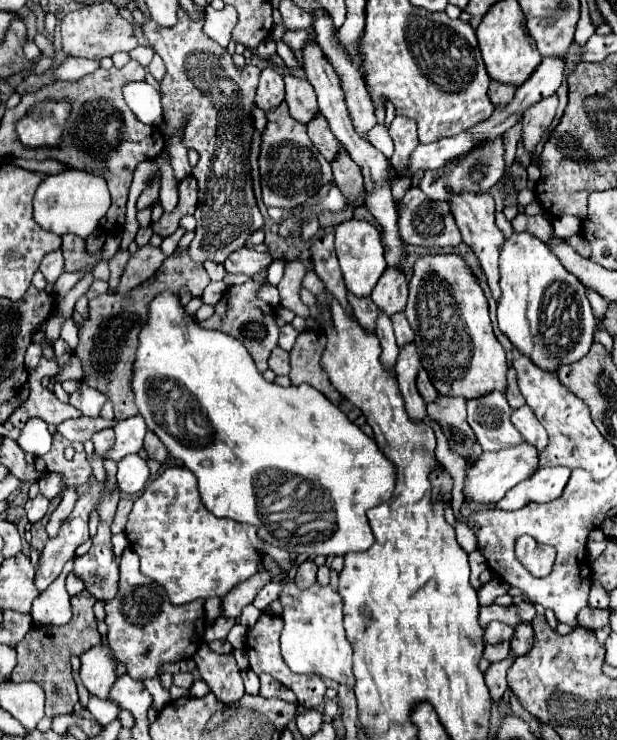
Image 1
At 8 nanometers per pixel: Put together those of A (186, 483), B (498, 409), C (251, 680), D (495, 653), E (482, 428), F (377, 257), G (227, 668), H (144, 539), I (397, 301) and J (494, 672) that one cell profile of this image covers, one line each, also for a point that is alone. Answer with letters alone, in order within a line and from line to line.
A H
B E
C
D
F
G
I
J

